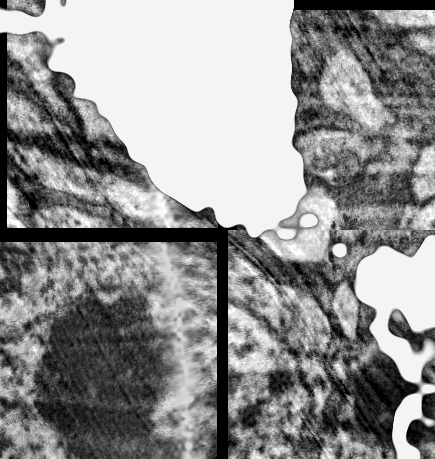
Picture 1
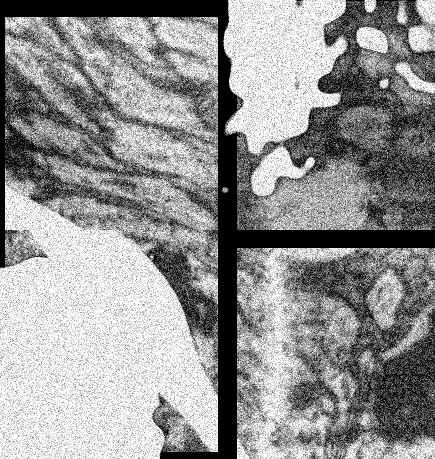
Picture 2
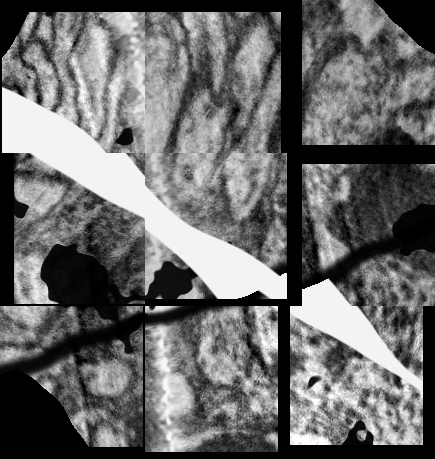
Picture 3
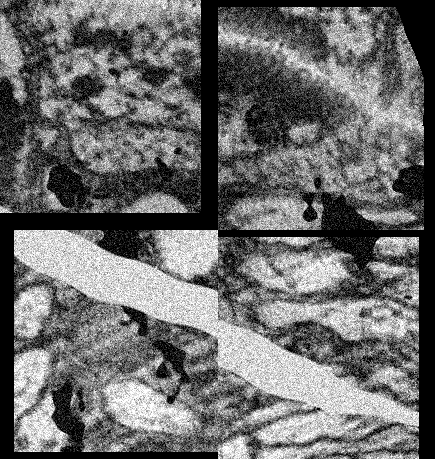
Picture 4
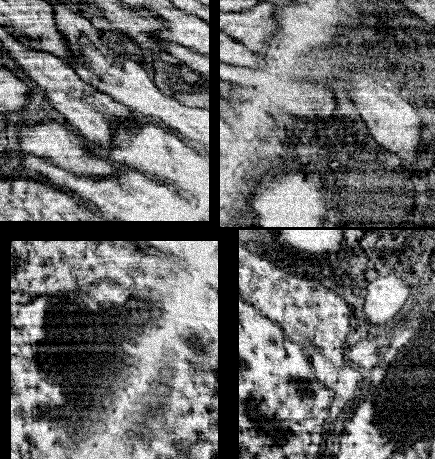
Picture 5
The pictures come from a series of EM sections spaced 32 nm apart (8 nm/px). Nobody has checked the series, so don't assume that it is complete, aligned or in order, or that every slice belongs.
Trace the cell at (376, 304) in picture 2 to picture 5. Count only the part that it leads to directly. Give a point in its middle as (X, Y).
(388, 295)

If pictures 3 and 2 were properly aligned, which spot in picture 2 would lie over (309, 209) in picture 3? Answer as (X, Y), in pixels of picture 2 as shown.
(182, 237)

